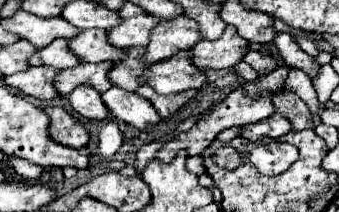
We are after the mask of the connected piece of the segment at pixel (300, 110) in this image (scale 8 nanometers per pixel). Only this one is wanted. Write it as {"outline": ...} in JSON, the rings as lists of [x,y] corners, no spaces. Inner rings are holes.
{"outline":[[[282,91],[274,97],[274,105],[276,105],[278,113],[282,113],[284,117],[290,119],[294,131],[314,128],[312,114],[298,95],[294,95],[290,91]]]}

